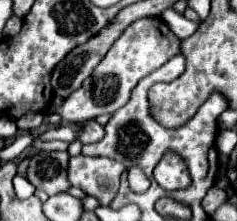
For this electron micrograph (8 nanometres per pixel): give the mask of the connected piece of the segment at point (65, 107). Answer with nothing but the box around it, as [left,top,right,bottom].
[47,17,180,123]

